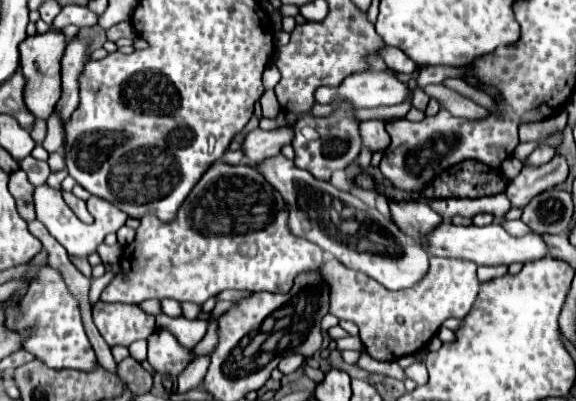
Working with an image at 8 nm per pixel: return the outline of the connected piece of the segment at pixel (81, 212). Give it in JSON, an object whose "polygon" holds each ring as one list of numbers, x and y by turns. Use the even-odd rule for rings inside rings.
{"polygon":[[62,192,62,196,64,196,66,204,74,210,74,214,76,214,82,222,86,222,86,224,92,224,92,222,94,222,94,218,90,216,90,212,86,210,86,202,84,202,84,200,76,198,72,192]]}

